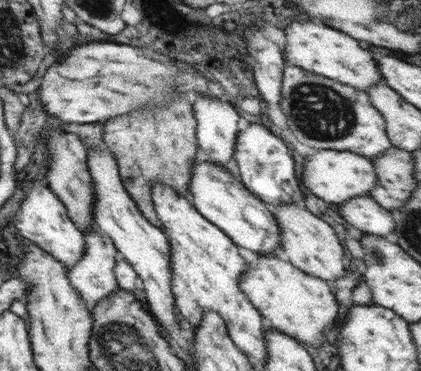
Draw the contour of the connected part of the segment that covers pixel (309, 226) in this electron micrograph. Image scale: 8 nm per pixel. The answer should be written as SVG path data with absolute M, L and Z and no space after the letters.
M281 204L271 207L280 229L281 255L305 273L333 284L334 279L346 272L345 252L337 233L327 222L297 204Z

